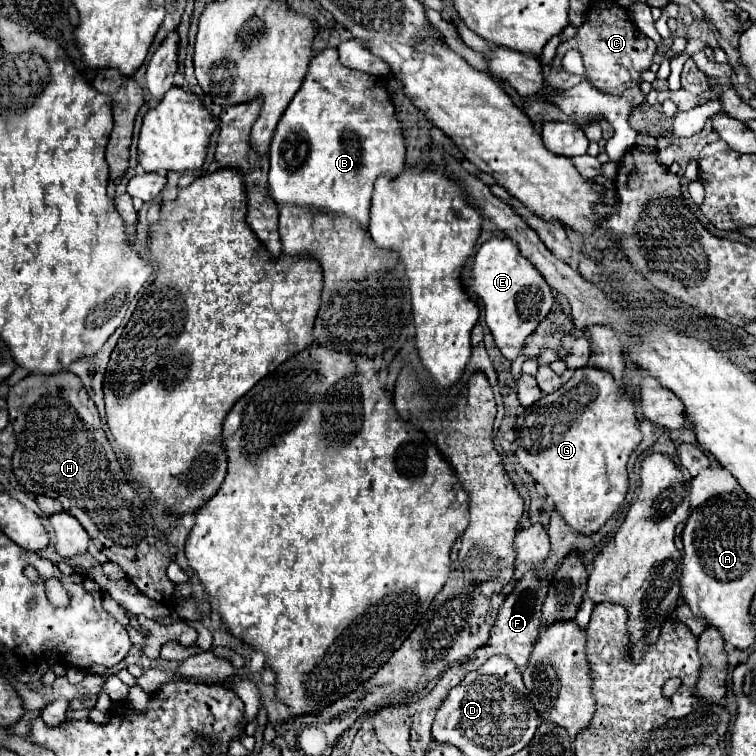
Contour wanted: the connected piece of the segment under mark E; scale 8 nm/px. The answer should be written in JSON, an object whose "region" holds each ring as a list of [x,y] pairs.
{"region":[[[493,236],[487,240],[473,262],[473,284],[475,296],[483,302],[485,322],[495,338],[501,354],[513,362],[525,344],[525,338],[537,328],[537,324],[551,312],[555,296],[551,286],[543,280],[539,270],[519,252],[515,240]]]}

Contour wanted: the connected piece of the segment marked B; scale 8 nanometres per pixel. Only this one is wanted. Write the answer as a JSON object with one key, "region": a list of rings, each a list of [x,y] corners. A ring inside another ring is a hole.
{"region":[[[325,48],[315,54],[299,92],[279,118],[269,156],[269,188],[277,206],[301,204],[305,208],[345,214],[367,228],[375,178],[381,174],[395,176],[405,168],[405,136],[395,118],[395,108],[385,90],[385,82],[377,76],[345,68],[339,62],[337,48]]]}

